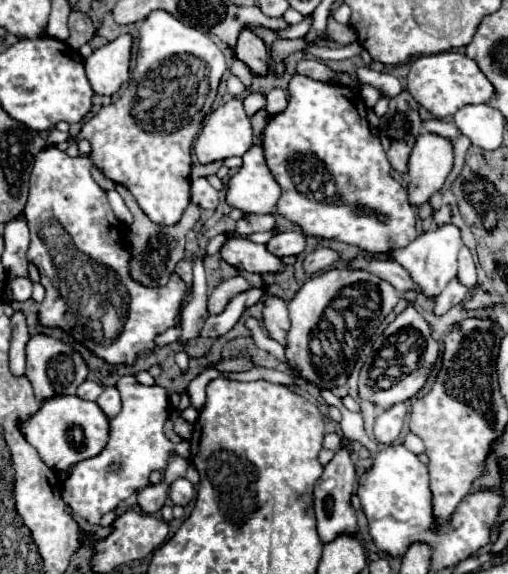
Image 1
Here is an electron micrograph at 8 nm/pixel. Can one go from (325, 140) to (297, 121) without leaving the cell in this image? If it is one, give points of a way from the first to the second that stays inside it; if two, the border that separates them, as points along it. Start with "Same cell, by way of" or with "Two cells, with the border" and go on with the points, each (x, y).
Same cell, by way of (310, 132)

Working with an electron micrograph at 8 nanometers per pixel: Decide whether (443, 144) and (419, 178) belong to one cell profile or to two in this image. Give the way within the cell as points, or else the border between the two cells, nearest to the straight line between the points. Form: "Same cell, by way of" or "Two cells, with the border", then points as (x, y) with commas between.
Same cell, by way of (437, 163)

